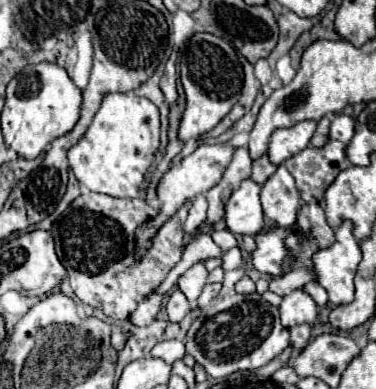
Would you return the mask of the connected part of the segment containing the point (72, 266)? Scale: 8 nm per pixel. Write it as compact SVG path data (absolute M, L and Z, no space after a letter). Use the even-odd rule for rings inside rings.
M87 192L71 202L63 216L53 224L51 234L57 244L57 256L71 278L71 288L79 300L101 308L113 320L127 320L139 302L149 296L181 260L183 254L183 222L191 208L187 200L177 214L163 224L153 238L153 246L143 260L135 262L135 228L157 210L141 198L113 198L107 194Z

